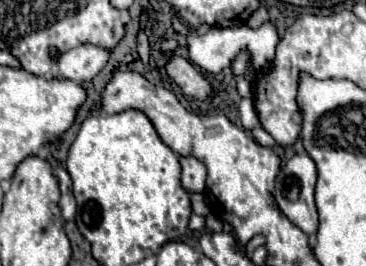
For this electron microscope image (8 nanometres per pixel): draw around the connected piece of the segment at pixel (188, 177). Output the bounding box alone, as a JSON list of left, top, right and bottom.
[181,156,207,192]

